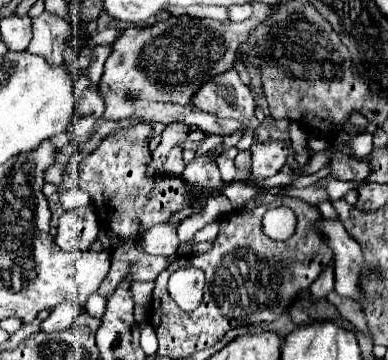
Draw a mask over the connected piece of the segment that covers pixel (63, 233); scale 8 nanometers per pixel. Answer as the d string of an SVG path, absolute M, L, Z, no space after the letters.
M92 206L68 210L58 220L58 236L54 238L62 250L88 250L98 238L100 220Z

